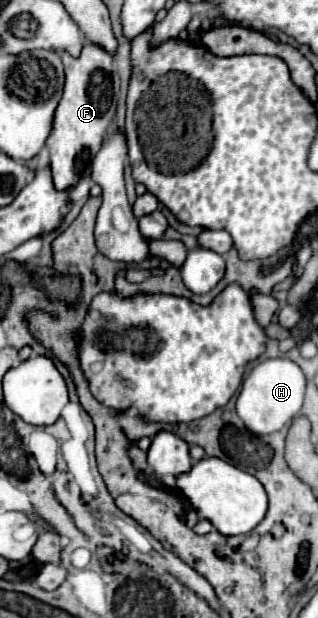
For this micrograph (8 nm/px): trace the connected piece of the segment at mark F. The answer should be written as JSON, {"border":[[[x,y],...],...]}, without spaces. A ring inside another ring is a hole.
{"border":[[[85,42],[79,56],[71,56],[69,52],[63,52],[61,56],[67,80],[63,98],[53,116],[51,134],[47,138],[57,190],[71,188],[81,180],[81,176],[89,174],[89,162],[99,152],[103,136],[107,136],[107,128],[111,128],[119,98],[119,74],[115,70],[113,56],[107,50],[93,42]]]}

